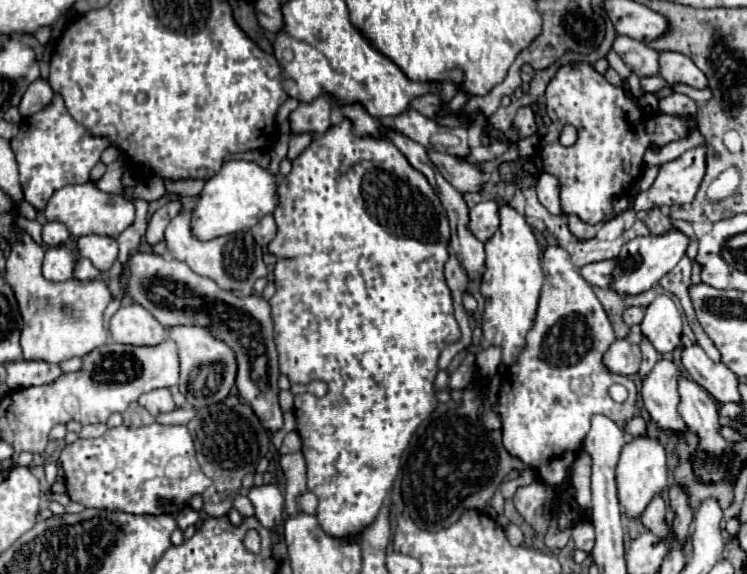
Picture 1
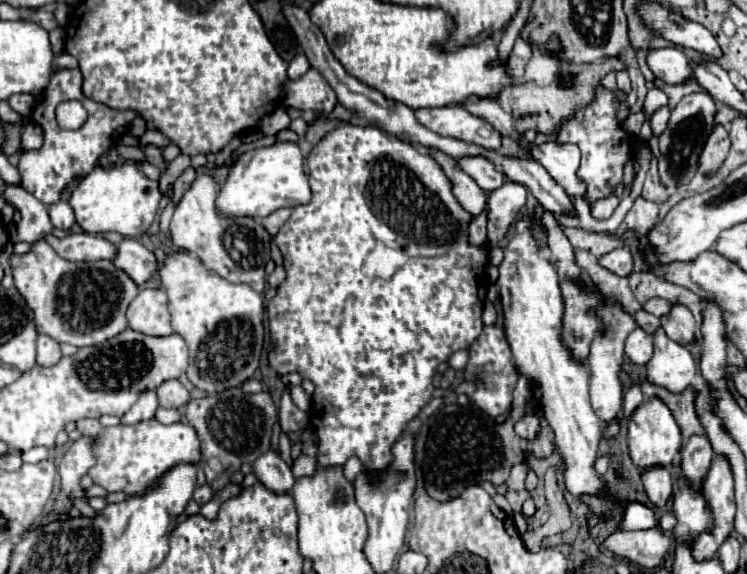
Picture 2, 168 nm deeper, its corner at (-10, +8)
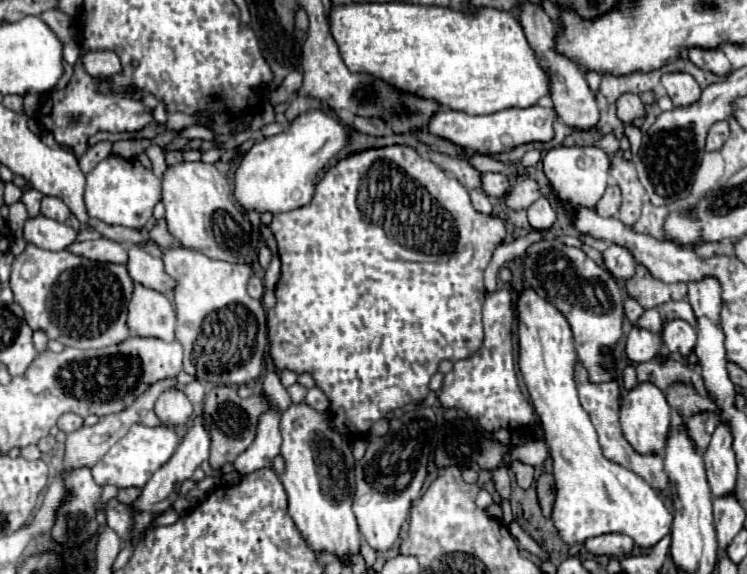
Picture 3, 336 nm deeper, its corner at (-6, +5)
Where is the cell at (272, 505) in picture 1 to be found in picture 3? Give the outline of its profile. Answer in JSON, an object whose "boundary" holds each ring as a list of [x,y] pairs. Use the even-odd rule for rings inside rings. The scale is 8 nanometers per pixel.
{"boundary":[[[264,391],[260,395],[266,399],[268,409],[260,415],[254,443],[244,453],[240,453],[234,461],[234,469],[240,475],[252,473],[252,471],[262,469],[262,467],[272,467],[272,459],[280,453],[280,443],[282,443],[280,429],[278,429],[280,411],[270,403],[270,399],[266,397]]]}

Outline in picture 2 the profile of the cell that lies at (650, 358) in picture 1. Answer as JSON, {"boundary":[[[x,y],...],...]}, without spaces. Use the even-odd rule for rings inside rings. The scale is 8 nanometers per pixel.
{"boundary":[[[638,310],[636,316],[634,316],[634,320],[638,322],[638,326],[640,326],[642,330],[646,330],[646,332],[650,332],[650,334],[654,334],[654,332],[660,328],[660,318],[656,318],[654,314],[648,314],[648,312],[644,312],[644,310]]]}

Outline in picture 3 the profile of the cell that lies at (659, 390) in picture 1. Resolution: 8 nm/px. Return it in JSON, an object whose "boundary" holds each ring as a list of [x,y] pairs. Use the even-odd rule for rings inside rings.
{"boundary":[[[646,309],[642,313],[642,317],[634,323],[634,327],[642,327],[642,329],[650,329],[650,331],[658,331],[662,329],[662,317],[658,313],[658,309]]]}

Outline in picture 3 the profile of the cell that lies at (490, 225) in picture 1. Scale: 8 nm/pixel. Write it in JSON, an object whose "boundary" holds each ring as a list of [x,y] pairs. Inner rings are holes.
{"boundary":[[[530,177],[522,179],[522,183],[516,183],[506,197],[508,197],[508,205],[512,209],[528,209],[536,199],[542,197],[540,183]]]}

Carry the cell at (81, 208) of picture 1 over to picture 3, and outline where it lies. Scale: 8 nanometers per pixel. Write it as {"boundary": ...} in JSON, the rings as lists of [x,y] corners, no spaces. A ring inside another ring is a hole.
{"boundary":[[[108,155],[86,175],[84,201],[90,217],[96,217],[108,225],[142,229],[152,217],[154,205],[160,201],[160,179],[136,157],[126,159],[120,155]]]}

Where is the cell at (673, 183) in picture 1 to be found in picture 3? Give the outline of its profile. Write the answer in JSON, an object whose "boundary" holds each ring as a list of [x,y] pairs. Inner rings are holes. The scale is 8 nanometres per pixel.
{"boundary":[[[718,121],[712,125],[712,129],[708,131],[708,139],[706,139],[706,151],[716,151],[724,145],[724,141],[730,135],[730,125],[728,121]]]}

